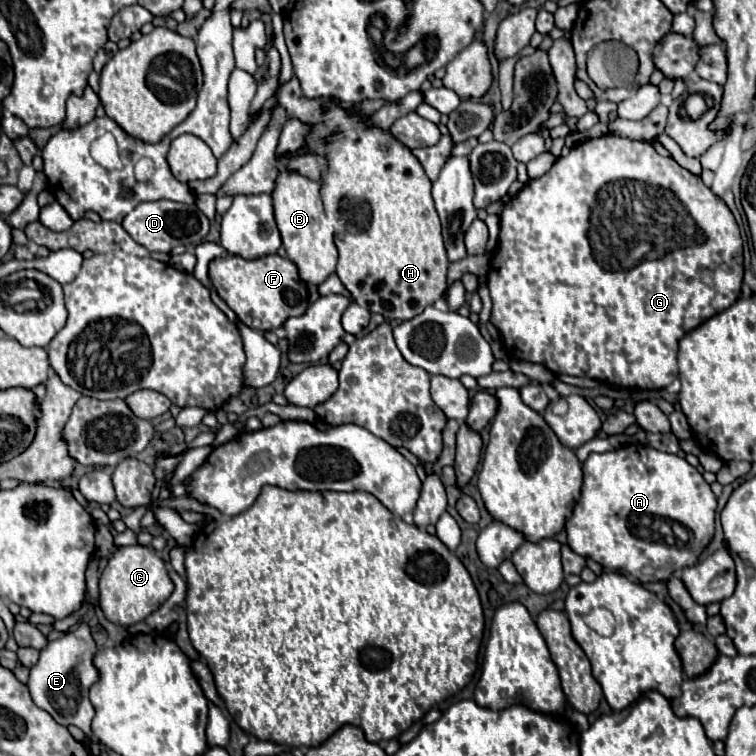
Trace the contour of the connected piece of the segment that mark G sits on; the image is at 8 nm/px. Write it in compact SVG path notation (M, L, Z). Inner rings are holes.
M601 135L597 139L585 139L581 141L577 147L571 149L569 155L565 157L559 157L555 161L555 165L541 177L537 179L531 179L523 185L523 189L511 197L511 201L505 205L503 213L501 213L501 223L499 223L499 243L497 243L497 249L491 257L491 269L489 269L489 275L487 275L487 287L491 291L491 299L493 299L493 311L491 311L491 323L499 329L501 337L503 337L503 345L505 345L505 351L511 359L519 359L519 361L529 361L529 363L537 363L537 365L543 365L547 367L549 371L553 371L555 375L573 375L573 377L591 377L595 381L601 381L601 383L609 383L609 385L615 385L619 389L651 389L651 391L657 391L657 389L665 389L667 385L671 385L677 375L679 375L679 369L677 369L677 343L679 339L689 333L693 327L697 327L699 323L703 323L705 319L717 315L719 311L727 309L729 305L733 305L737 301L737 297L741 295L741 283L743 283L743 251L741 251L741 235L739 235L739 227L737 227L737 221L733 217L733 213L729 211L729 207L725 205L723 199L719 199L703 181L699 175L693 175L691 171L687 171L685 167L681 167L673 157L663 157L659 155L653 145L649 141L633 141L633 139L623 139L623 137L617 137L617 135ZM727 261L731 265L731 273L725 273L721 269L721 263Z

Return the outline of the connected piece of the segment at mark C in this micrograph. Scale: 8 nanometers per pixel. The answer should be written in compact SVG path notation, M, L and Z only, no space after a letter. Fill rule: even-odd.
M135 543L129 547L119 547L111 555L99 579L99 591L101 591L101 609L105 617L121 627L127 627L139 623L149 613L157 611L157 607L161 607L161 603L165 603L173 593L173 581L167 573L165 561L157 555L157 551L153 547Z

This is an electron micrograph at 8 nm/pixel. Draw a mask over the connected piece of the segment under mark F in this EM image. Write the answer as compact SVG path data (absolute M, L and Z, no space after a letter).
M227 255L225 259L211 261L209 277L219 297L237 313L239 321L255 331L279 329L289 317L301 317L309 307L307 285L301 281L297 267L281 255L267 255L253 261Z

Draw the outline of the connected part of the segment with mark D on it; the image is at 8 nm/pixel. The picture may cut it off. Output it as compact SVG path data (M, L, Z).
M161 199L157 203L141 203L137 211L131 211L123 219L125 231L143 247L149 251L163 251L169 253L175 245L185 247L197 247L205 241L211 229L211 221L203 211L199 211L197 205L185 205L185 203L173 203L167 199Z

